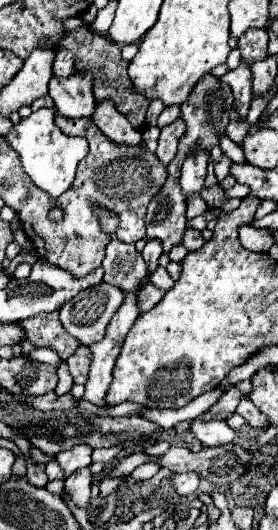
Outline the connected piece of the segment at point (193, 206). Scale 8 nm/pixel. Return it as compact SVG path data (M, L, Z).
M201 194L189 196L189 200L187 200L187 218L195 218L195 216L203 214L205 208L209 208L209 206L207 206L205 200L201 198Z

